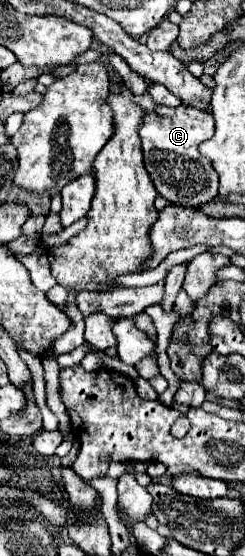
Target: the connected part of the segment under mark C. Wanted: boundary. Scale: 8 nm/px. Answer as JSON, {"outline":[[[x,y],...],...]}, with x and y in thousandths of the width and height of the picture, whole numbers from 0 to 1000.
{"outline":[[[608,167],[543,171],[543,182],[584,196],[584,221],[567,228],[584,297],[673,358],[747,372],[812,372],[886,354],[894,326],[853,286],[812,275],[812,261],[869,246],[869,207],[788,196],[771,189],[673,192],[641,189]]]}

